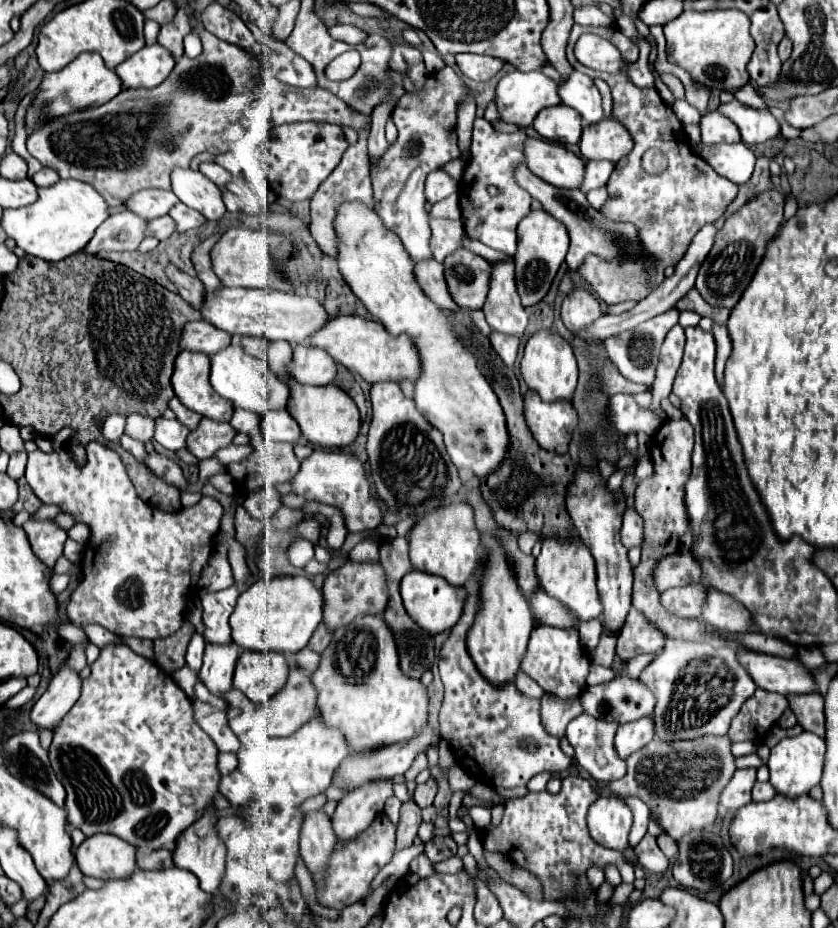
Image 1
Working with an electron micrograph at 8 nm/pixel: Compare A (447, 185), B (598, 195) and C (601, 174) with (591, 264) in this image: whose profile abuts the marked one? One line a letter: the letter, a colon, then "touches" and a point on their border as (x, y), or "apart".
A: apart
B: touches (606, 197)
C: touches (610, 175)

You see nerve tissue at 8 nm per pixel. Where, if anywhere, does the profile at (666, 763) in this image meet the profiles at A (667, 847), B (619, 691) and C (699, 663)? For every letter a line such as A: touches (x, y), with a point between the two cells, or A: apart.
A: touches (671, 836)
B: apart
C: touches (690, 740)

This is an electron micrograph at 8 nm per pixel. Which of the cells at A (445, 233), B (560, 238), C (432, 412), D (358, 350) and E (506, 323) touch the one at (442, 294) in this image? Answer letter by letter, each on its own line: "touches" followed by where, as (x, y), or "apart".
A: touches (438, 261)
B: apart
C: touches (424, 291)
D: apart
E: apart

